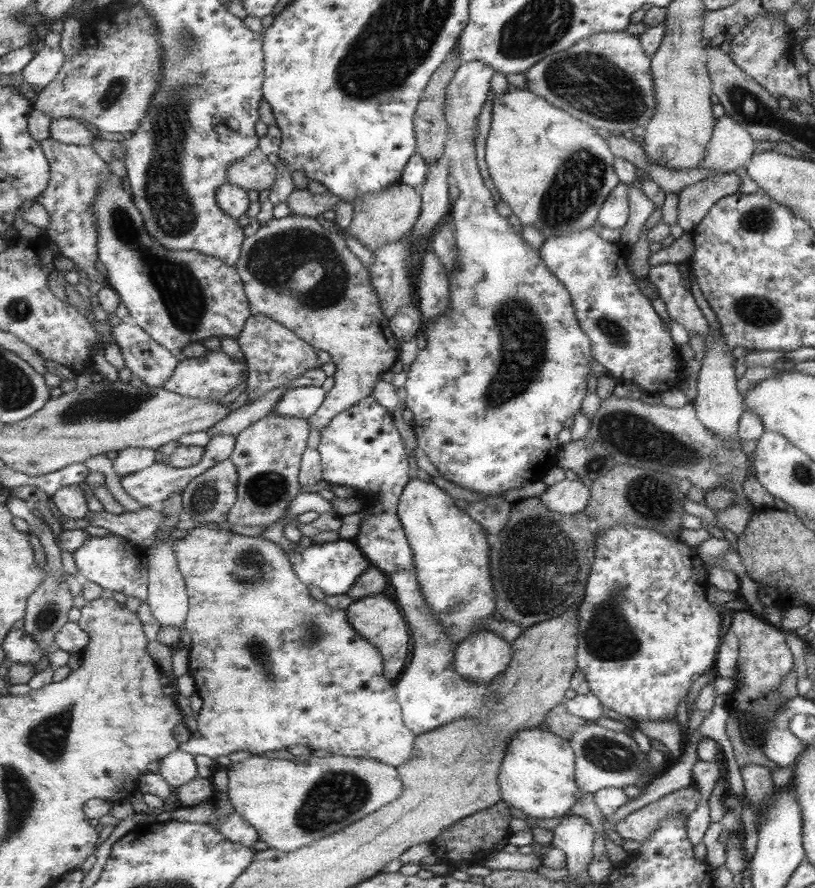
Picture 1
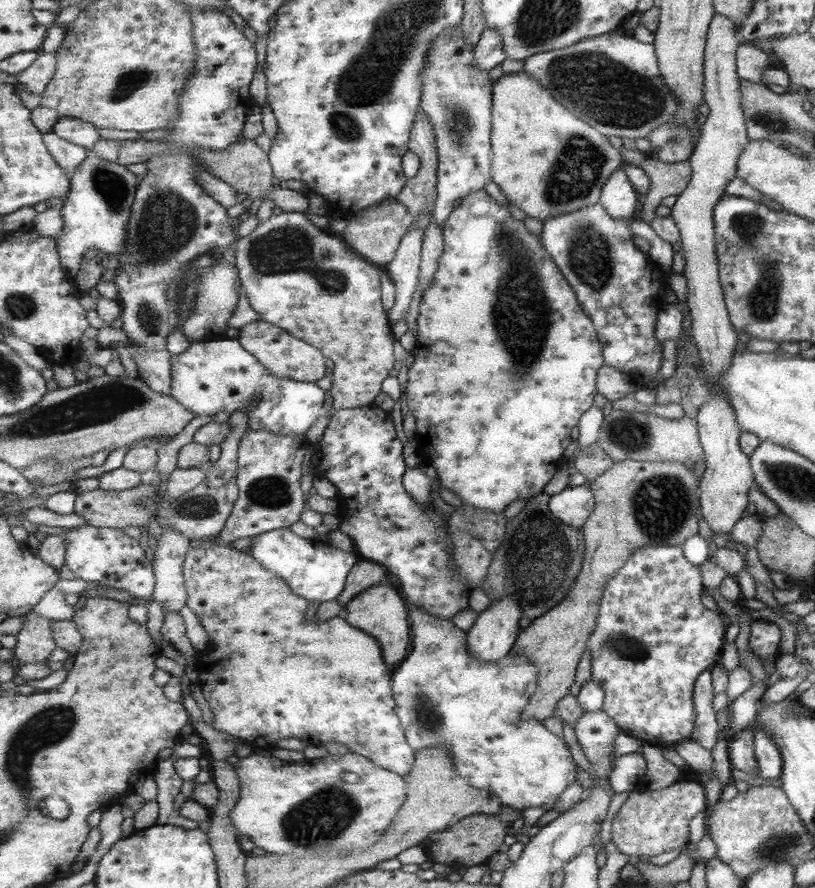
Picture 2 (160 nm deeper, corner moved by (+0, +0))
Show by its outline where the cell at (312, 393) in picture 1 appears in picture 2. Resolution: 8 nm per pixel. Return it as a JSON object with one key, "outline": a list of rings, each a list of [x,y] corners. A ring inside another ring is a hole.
{"outline":[[[215,337],[211,341],[192,342],[184,353],[172,356],[171,366],[173,366],[171,396],[195,416],[214,417],[219,412],[233,416],[239,411],[249,409],[251,431],[265,431],[283,437],[307,437],[312,426],[328,412],[329,392],[323,390],[317,383],[273,376],[256,356],[245,350],[238,338]]]}

